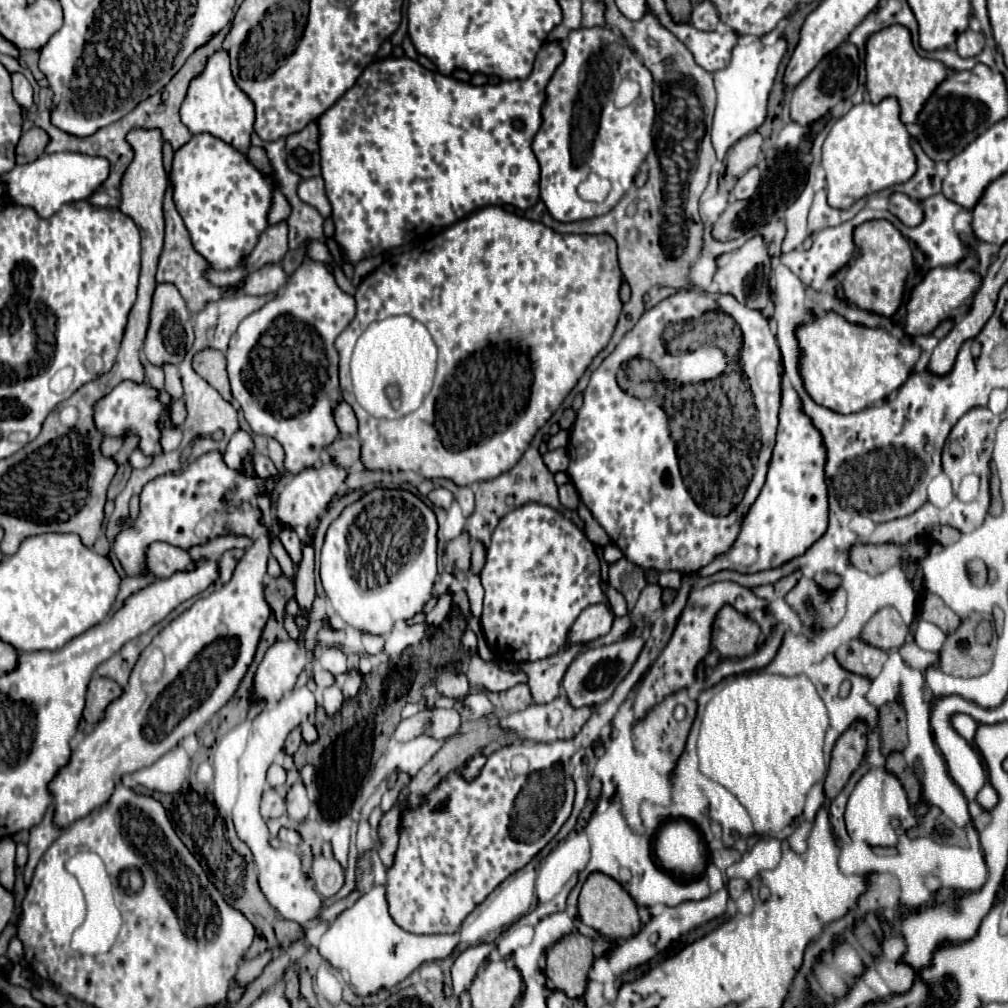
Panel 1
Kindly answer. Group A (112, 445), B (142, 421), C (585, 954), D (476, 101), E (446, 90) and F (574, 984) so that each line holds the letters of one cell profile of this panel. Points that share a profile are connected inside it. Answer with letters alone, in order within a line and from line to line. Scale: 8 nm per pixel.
A
B
C F
D E

